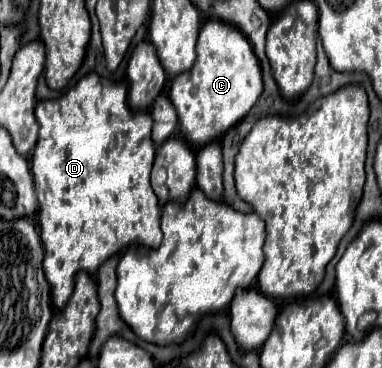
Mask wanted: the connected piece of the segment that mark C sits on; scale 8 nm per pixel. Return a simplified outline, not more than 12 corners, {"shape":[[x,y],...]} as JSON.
{"shape":[[210,20],[170,100],[190,146],[234,128],[262,94],[238,28]]}

